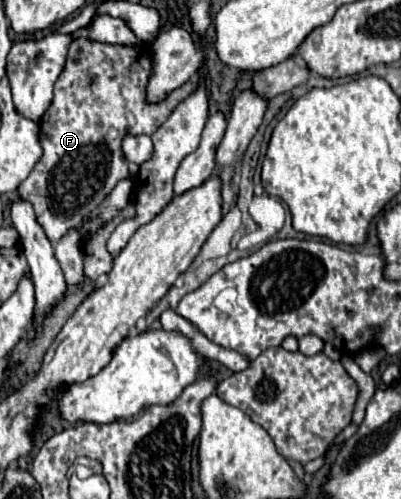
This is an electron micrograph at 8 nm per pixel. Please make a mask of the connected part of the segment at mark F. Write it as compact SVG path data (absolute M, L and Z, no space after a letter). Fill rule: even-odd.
M86 37L70 43L66 67L54 83L54 99L38 123L42 159L18 187L20 199L34 207L36 221L50 243L58 243L72 229L80 229L116 183L130 177L122 151L124 135L152 135L174 107L198 89L198 83L190 79L164 101L148 103L146 85L150 73L152 47L148 43L110 45Z

